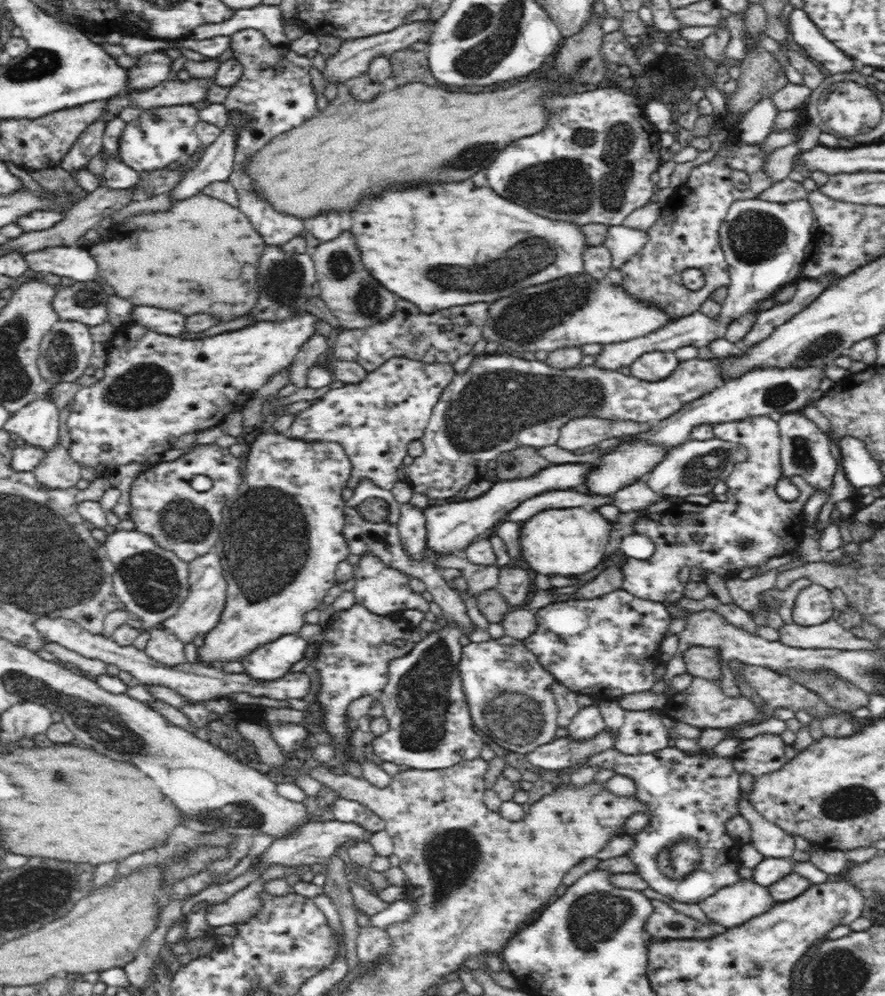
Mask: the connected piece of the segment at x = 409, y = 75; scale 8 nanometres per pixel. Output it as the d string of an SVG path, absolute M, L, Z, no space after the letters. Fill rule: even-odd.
M408 46L392 52L388 59L390 59L390 68L393 70L396 86L415 82L436 86L434 75L428 68L427 53Z

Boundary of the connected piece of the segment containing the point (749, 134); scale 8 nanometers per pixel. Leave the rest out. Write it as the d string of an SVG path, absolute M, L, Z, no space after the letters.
M768 99L756 103L738 122L742 143L753 145L762 142L770 134L778 111Z

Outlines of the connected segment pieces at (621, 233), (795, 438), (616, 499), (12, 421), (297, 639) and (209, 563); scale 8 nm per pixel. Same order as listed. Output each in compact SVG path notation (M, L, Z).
M612 226L603 246L610 249L611 269L620 268L642 249L650 238L649 230L638 230L628 226Z
M783 414L777 422L780 431L780 456L784 456L784 474L799 476L814 488L814 492L830 496L838 460L830 453L830 436L824 436L816 424L802 414Z
M642 480L632 482L612 495L612 505L620 510L620 514L646 511L653 504L663 500L666 498L656 494L646 485L646 481Z
M44 385L38 398L24 405L15 412L2 426L7 432L18 434L24 444L42 447L44 452L50 452L58 445L58 407L47 396L47 386Z
M284 634L276 638L276 640L269 641L267 644L258 645L258 648L252 650L247 657L241 657L240 663L243 666L244 672L248 677L256 679L256 681L270 682L282 678L285 674L290 673L290 669L298 660L305 657L306 649L310 642L304 640L297 634Z
M213 551L200 555L188 563L188 596L178 606L176 614L162 620L162 628L176 635L185 645L192 643L196 636L204 637L217 626L227 601L227 580L223 573L220 557Z

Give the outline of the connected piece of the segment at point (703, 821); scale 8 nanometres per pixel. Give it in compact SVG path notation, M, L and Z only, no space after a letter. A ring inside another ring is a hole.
M615 748L603 751L584 762L578 762L574 766L551 771L557 775L572 776L580 768L598 768L610 770L616 775L622 775L632 779L636 785L636 798L646 801L648 808L648 822L642 830L629 834L635 841L634 847L624 854L634 863L634 873L647 882L648 888L655 890L662 896L670 896L670 899L684 904L699 904L709 896L716 894L721 888L732 886L742 880L738 872L738 862L730 864L728 856L730 850L736 848L738 838L731 837L726 832L726 822L740 815L737 805L737 796L740 795L739 775L734 771L732 762L728 758L718 758L710 754L696 754L686 756L684 752L676 748L664 748L651 754L626 755ZM694 836L698 844L702 846L702 864L696 868L696 850L688 850L688 846L676 846L668 858L664 858L664 866L672 870L672 874L688 874L688 870L694 870L684 880L670 880L664 878L658 872L656 866L656 854L660 848L690 840ZM724 866L724 884L720 882L720 868Z

